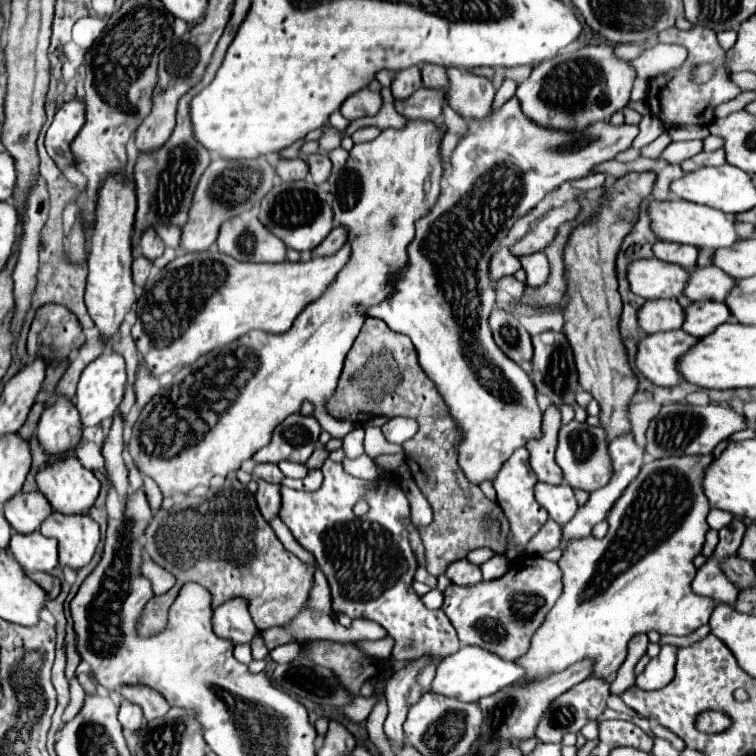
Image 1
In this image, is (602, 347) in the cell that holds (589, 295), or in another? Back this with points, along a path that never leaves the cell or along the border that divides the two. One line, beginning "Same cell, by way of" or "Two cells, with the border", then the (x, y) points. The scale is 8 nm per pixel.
Same cell, by way of (607, 323)

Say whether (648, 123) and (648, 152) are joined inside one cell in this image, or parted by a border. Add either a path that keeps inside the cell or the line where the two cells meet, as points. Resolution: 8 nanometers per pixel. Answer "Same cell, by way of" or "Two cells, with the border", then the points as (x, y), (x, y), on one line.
Two cells, with the border (639, 149), (645, 148), (650, 142), (659, 138), (668, 130)

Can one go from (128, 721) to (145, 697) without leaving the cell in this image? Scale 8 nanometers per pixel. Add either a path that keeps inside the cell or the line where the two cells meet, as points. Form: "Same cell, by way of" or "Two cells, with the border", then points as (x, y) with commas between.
Two cells, with the border (120, 698), (128, 699), (130, 702), (137, 704), (141, 708), (143, 720)

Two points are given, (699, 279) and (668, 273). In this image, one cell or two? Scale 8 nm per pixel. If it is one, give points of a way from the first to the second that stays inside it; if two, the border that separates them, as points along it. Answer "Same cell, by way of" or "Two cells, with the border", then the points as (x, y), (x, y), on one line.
Two cells, with the border (684, 295), (685, 287), (688, 286), (688, 282), (690, 279), (690, 271)

